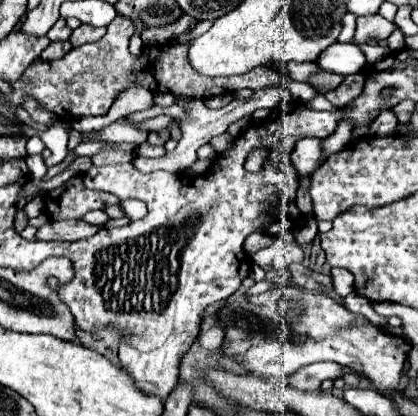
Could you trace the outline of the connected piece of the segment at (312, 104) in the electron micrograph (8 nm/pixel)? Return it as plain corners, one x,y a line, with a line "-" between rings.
316,95
312,97
308,103
306,103
308,109
314,109
314,111
332,111
334,105
324,97
324,95

